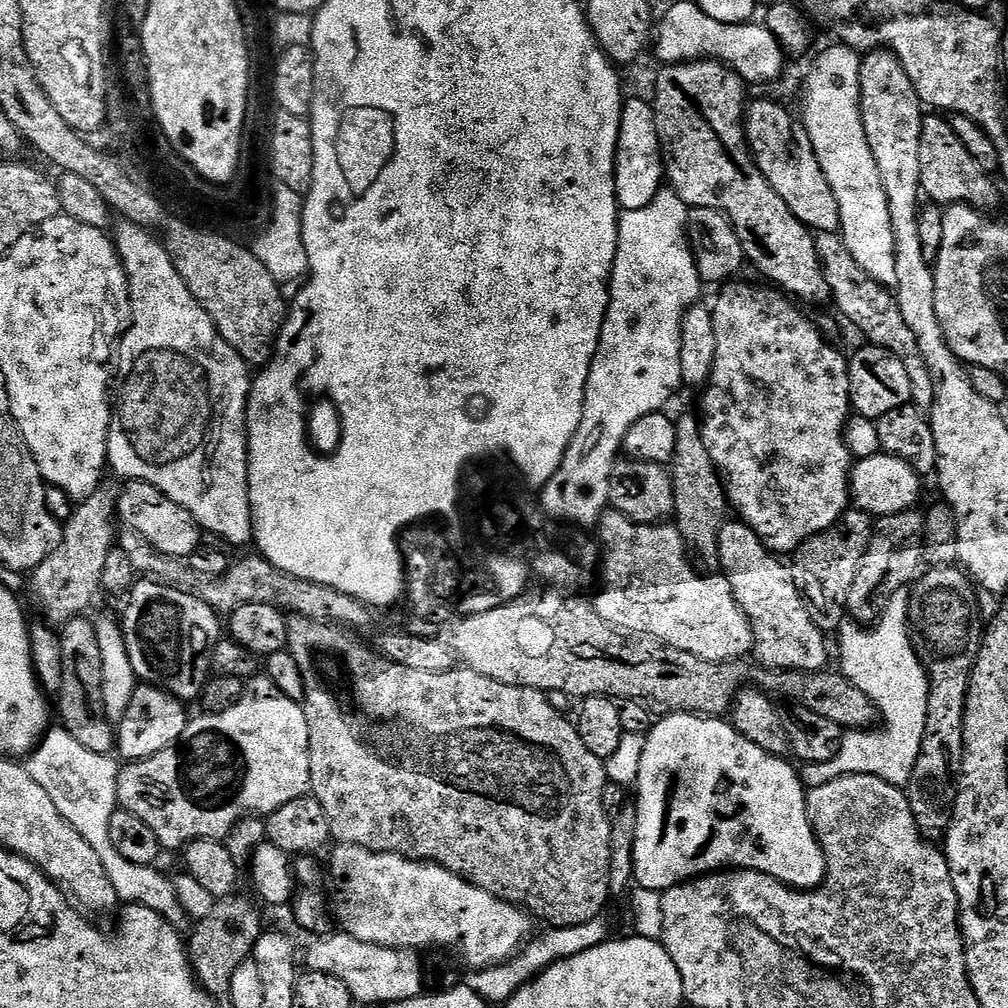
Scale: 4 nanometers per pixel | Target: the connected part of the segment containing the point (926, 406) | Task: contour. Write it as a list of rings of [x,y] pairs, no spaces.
[[[822,232],[815,237],[815,242],[816,250],[820,255],[820,266],[824,269],[824,277],[828,283],[831,303],[836,303],[837,310],[868,339],[865,341],[869,345],[885,348],[896,355],[898,362],[902,362],[902,366],[906,366],[906,374],[910,374],[912,405],[922,413],[931,413],[934,406],[934,384],[930,382],[930,370],[926,370],[926,362],[918,350],[918,342],[914,342],[914,333],[910,331],[910,326],[906,326],[906,321],[902,319],[895,295],[885,285],[868,276],[866,270],[862,270],[862,266],[858,266],[858,262],[854,262],[852,255],[845,250],[843,239],[839,235]]]

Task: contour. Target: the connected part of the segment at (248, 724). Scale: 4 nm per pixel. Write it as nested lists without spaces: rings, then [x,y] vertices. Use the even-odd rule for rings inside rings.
[[[257,674],[247,681],[243,696],[228,710],[189,719],[176,744],[145,760],[125,763],[117,774],[118,804],[154,830],[161,849],[183,850],[196,840],[223,841],[234,822],[244,816],[266,818],[278,806],[309,795],[312,786],[309,750],[310,730],[303,707],[288,698],[266,675]]]

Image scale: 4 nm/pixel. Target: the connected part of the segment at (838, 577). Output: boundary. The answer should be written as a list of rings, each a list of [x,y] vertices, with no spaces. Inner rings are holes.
[[[849,510],[836,523],[835,531],[828,538],[832,540],[824,538],[810,540],[805,543],[802,549],[803,555],[805,554],[804,564],[795,565],[794,568],[796,589],[800,591],[801,596],[808,604],[815,605],[820,604],[820,592],[824,592],[824,600],[828,600],[828,604],[824,604],[824,612],[820,612],[820,608],[816,607],[814,622],[818,627],[824,624],[821,629],[826,634],[837,631],[832,624],[839,628],[841,624],[845,623],[850,586],[854,586],[854,574],[862,562],[864,545],[868,543],[869,533],[873,531],[873,528],[874,520],[869,513]],[[840,532],[853,532],[852,540],[843,544],[844,536]]]

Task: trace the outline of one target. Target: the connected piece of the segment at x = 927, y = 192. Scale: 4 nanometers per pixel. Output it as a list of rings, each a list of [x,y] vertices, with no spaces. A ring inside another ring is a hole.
[[[943,115],[924,116],[918,142],[918,170],[921,193],[933,205],[963,204],[975,208],[981,214],[992,214],[1000,204],[1001,185],[989,173],[984,172],[982,166],[970,158],[970,154],[966,154],[966,146],[962,146],[958,134],[954,134],[951,123]]]

